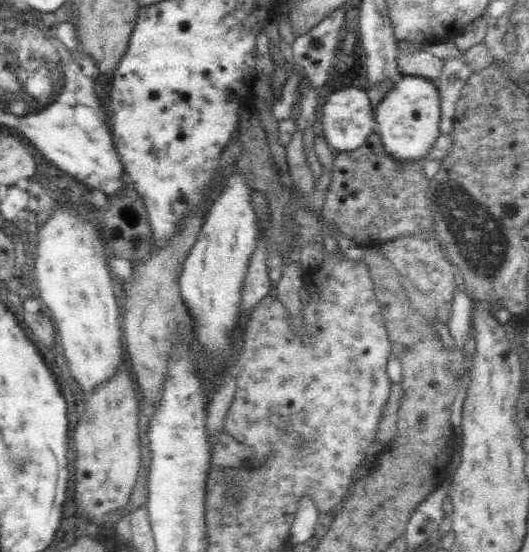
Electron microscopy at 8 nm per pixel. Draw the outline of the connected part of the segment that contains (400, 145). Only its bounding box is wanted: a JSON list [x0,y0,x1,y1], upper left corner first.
[375,74,441,163]

